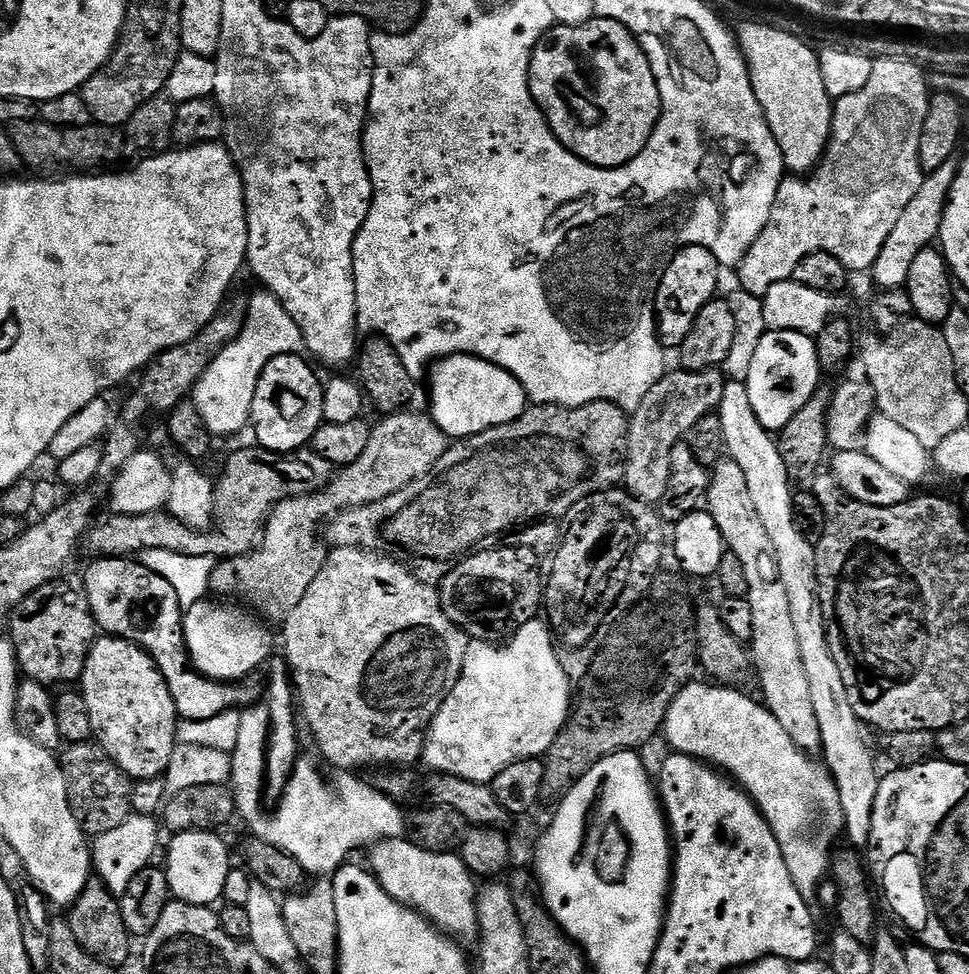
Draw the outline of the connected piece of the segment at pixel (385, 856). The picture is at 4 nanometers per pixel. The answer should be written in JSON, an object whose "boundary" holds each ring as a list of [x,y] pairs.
{"boundary":[[[382,839],[371,849],[372,860],[377,868],[375,871],[381,877],[384,875],[383,879],[389,885],[392,883],[391,887],[397,893],[405,892],[409,896],[407,899],[414,900],[415,905],[433,908],[438,915],[449,916],[456,924],[472,924],[477,919],[478,888],[476,890],[476,884],[472,881],[469,861],[464,861],[459,851],[437,850],[415,839],[406,839]]]}

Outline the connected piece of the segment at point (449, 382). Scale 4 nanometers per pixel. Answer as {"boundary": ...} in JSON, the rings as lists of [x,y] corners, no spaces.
{"boundary":[[[475,354],[446,356],[439,361],[440,368],[431,369],[431,406],[450,408],[452,416],[460,422],[464,438],[492,429],[494,425],[506,425],[516,421],[528,411],[530,401],[524,384],[515,371],[492,358]]]}

